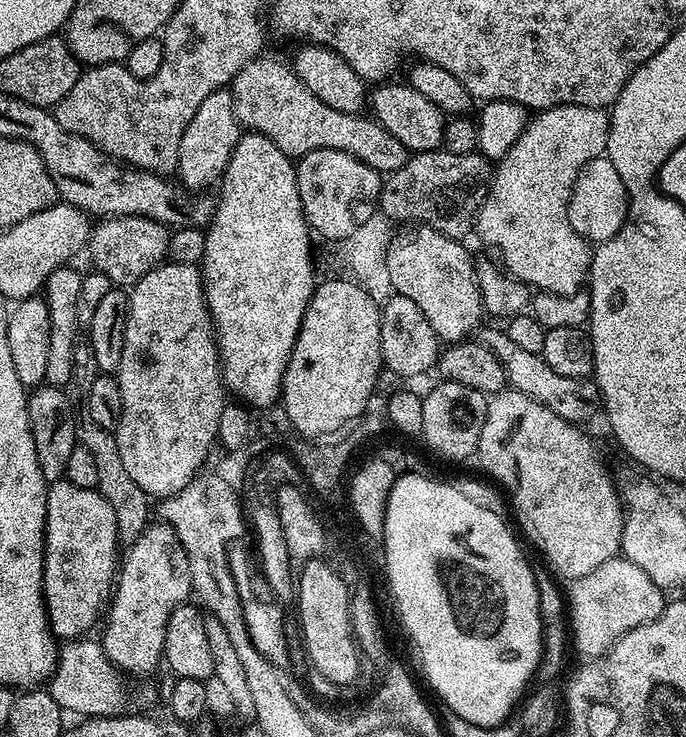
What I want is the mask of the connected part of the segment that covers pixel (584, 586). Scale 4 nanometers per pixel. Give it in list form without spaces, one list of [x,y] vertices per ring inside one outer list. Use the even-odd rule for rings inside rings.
[[[623,558],[602,562],[598,570],[571,581],[569,588],[566,604],[570,609],[570,640],[584,658],[605,656],[618,638],[646,622],[654,622],[666,603],[665,589],[650,582],[646,570],[638,570],[634,562]]]

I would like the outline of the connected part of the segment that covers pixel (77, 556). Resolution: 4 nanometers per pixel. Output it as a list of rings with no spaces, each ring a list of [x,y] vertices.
[[[66,478],[48,484],[44,523],[44,609],[48,612],[48,625],[52,627],[53,636],[67,642],[91,633],[88,631],[95,626],[99,616],[101,619],[102,609],[114,591],[118,575],[116,551],[119,548],[122,544],[118,538],[118,518],[114,514],[114,506],[106,502],[102,493],[95,488],[74,486]]]

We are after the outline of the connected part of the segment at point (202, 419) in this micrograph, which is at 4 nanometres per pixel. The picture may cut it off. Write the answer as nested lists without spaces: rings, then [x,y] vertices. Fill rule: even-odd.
[[[165,262],[159,264],[150,274],[143,276],[137,284],[131,285],[128,297],[128,317],[126,318],[126,342],[122,346],[122,362],[119,372],[115,373],[116,381],[122,390],[122,418],[114,429],[118,442],[118,454],[122,454],[122,466],[126,466],[126,474],[142,486],[142,490],[150,498],[167,498],[178,494],[197,476],[208,456],[208,451],[217,443],[219,434],[219,418],[226,405],[226,389],[224,377],[220,375],[220,350],[216,347],[216,330],[212,327],[212,316],[208,313],[208,303],[204,301],[204,277],[201,269],[195,264],[178,264]]]

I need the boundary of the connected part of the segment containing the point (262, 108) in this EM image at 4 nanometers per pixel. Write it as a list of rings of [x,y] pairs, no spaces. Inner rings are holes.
[[[261,54],[246,62],[246,66],[242,66],[242,70],[238,70],[232,79],[232,109],[241,129],[270,138],[270,142],[274,142],[282,154],[293,158],[305,156],[314,150],[342,150],[342,154],[350,154],[366,162],[366,166],[381,174],[391,174],[406,166],[409,150],[398,142],[398,138],[394,138],[394,134],[390,134],[390,130],[367,115],[342,114],[342,110],[326,106],[326,102],[314,98],[314,94],[302,86],[285,61],[283,64],[268,55]]]

